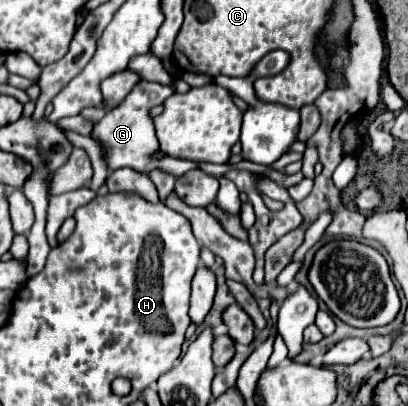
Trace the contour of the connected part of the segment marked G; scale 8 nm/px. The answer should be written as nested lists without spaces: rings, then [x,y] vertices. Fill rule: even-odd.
[[[137,82],[135,88],[127,94],[127,98],[113,110],[109,110],[95,126],[91,132],[91,138],[99,142],[101,150],[103,150],[103,158],[109,166],[109,170],[119,170],[119,168],[133,168],[135,172],[141,174],[149,174],[153,170],[161,170],[167,174],[173,174],[175,178],[183,176],[189,170],[199,168],[197,162],[191,160],[175,160],[171,156],[163,156],[163,158],[155,158],[155,152],[159,152],[159,142],[155,136],[155,128],[149,116],[149,108],[163,104],[165,98],[169,98],[173,94],[171,86],[163,86],[163,84],[155,84],[155,82]]]

